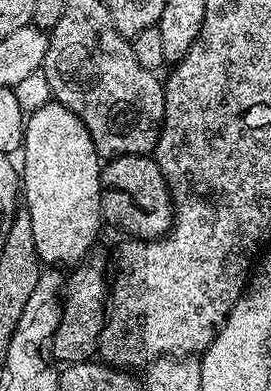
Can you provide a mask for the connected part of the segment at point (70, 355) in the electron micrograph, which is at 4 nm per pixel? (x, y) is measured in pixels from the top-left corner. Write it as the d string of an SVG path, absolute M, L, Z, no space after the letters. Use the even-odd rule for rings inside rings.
M99 251L89 254L81 263L73 266L71 277L64 281L62 298L62 318L56 327L52 346L55 362L73 363L91 360L98 352L100 331L106 322L108 308L108 257Z

